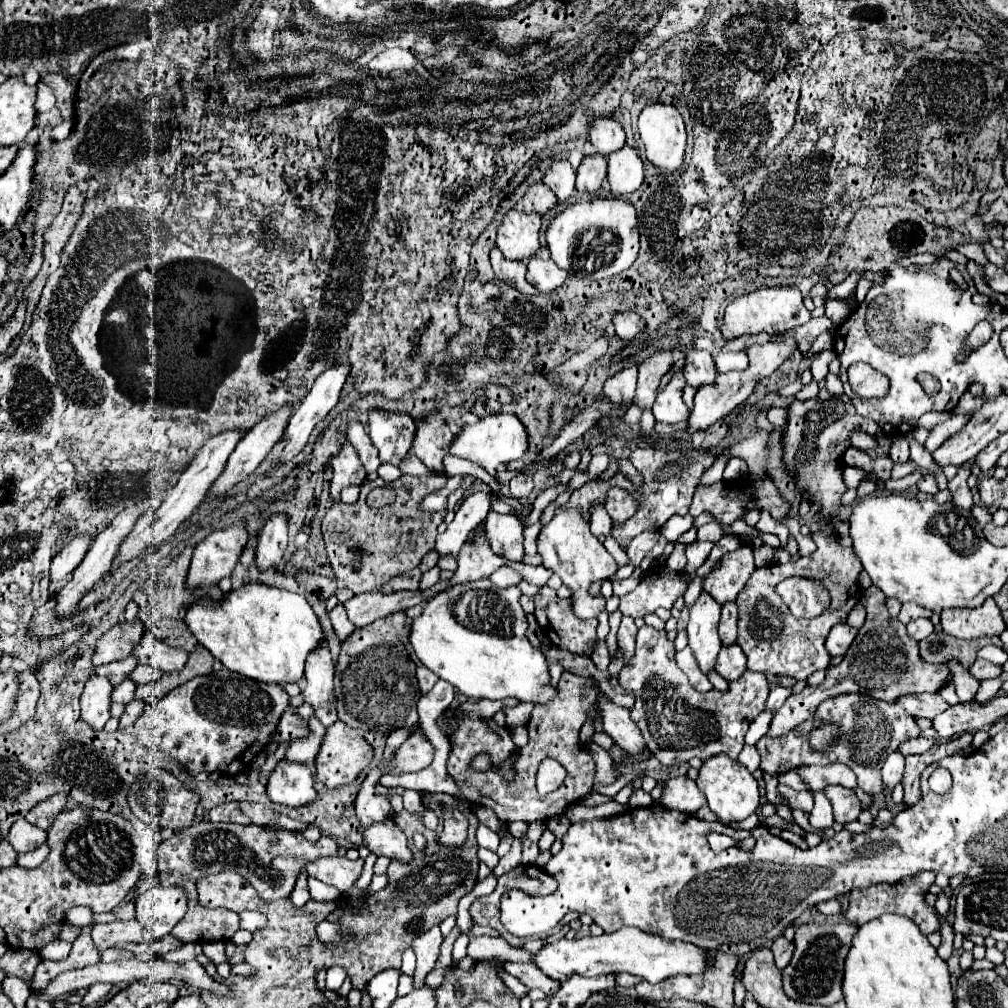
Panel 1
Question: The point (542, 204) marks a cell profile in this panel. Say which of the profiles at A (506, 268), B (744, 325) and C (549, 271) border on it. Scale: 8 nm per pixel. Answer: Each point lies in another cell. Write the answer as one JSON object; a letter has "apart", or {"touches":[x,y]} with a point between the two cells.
{"A":"apart","B":"apart","C":"apart"}

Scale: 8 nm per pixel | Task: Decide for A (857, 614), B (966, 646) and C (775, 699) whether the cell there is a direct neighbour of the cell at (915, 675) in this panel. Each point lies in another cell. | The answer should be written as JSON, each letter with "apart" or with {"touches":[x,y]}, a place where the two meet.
{"A":{"touches":[865,614]},"B":{"touches":[924,659]},"C":{"touches":[783,702]}}

